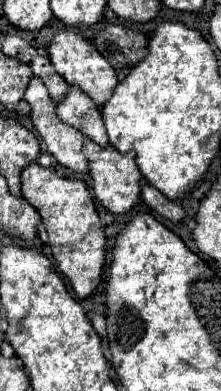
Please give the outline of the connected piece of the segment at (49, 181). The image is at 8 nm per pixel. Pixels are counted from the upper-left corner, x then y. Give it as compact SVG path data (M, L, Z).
M30 162L22 170L22 196L42 216L52 256L58 262L60 272L70 280L74 292L80 298L94 294L98 282L102 280L106 236L86 184L74 178L58 178L52 168L44 168L38 162Z

